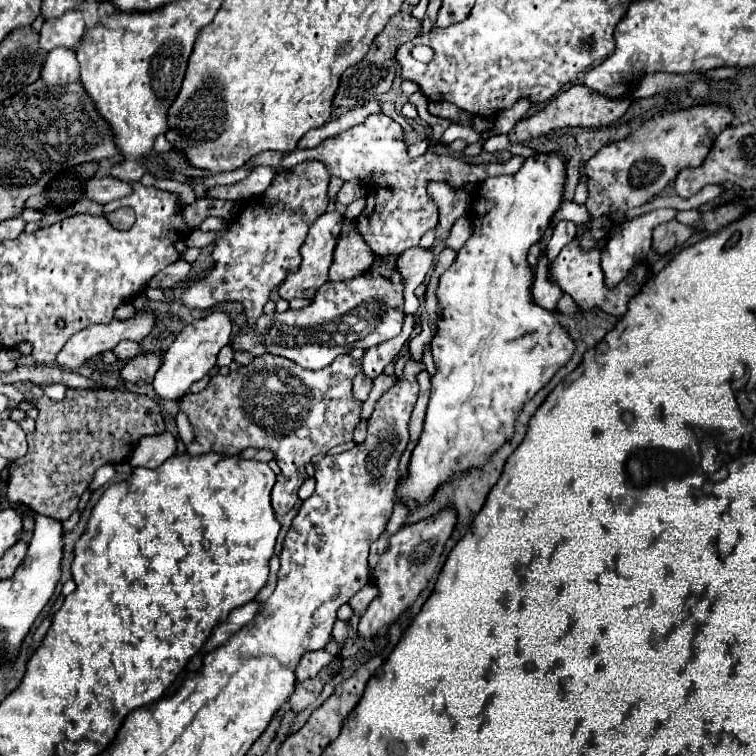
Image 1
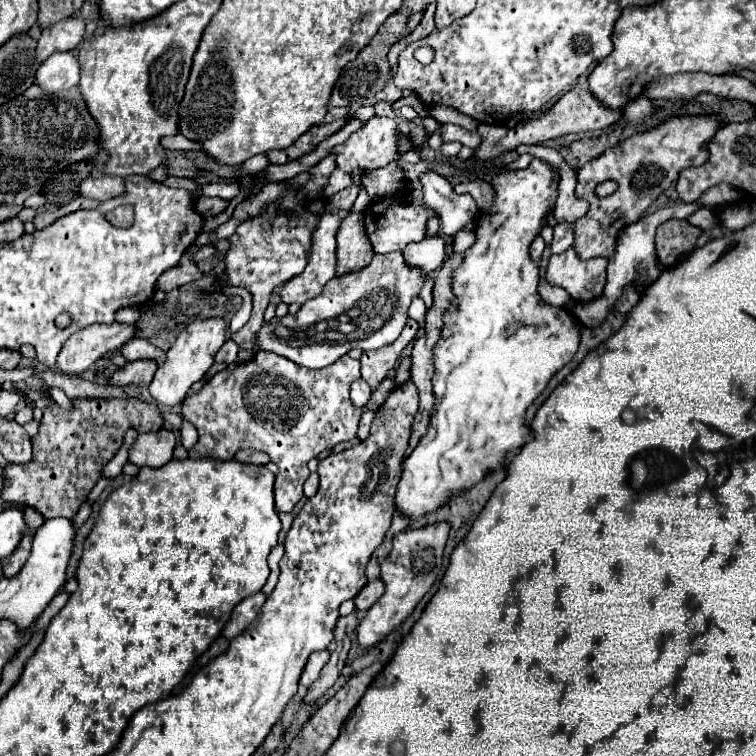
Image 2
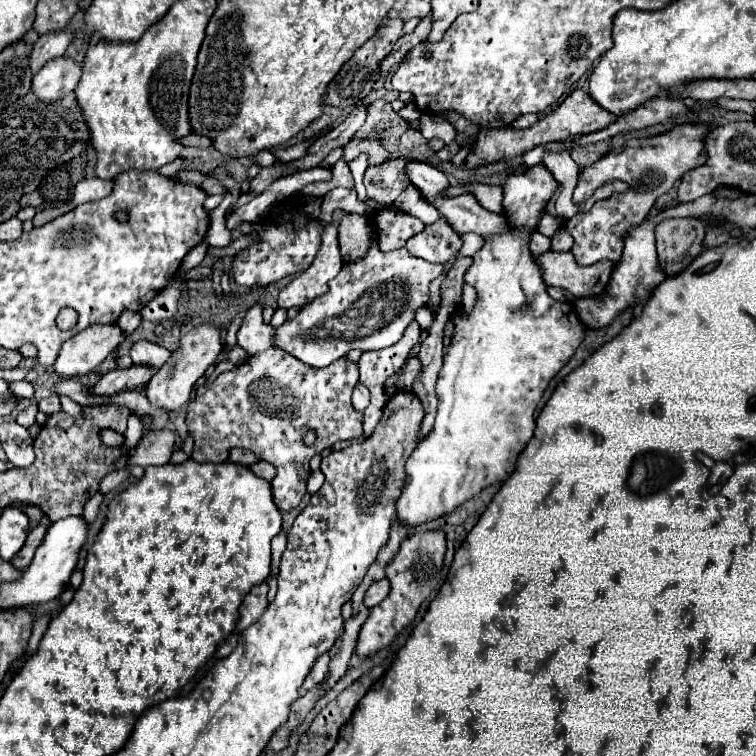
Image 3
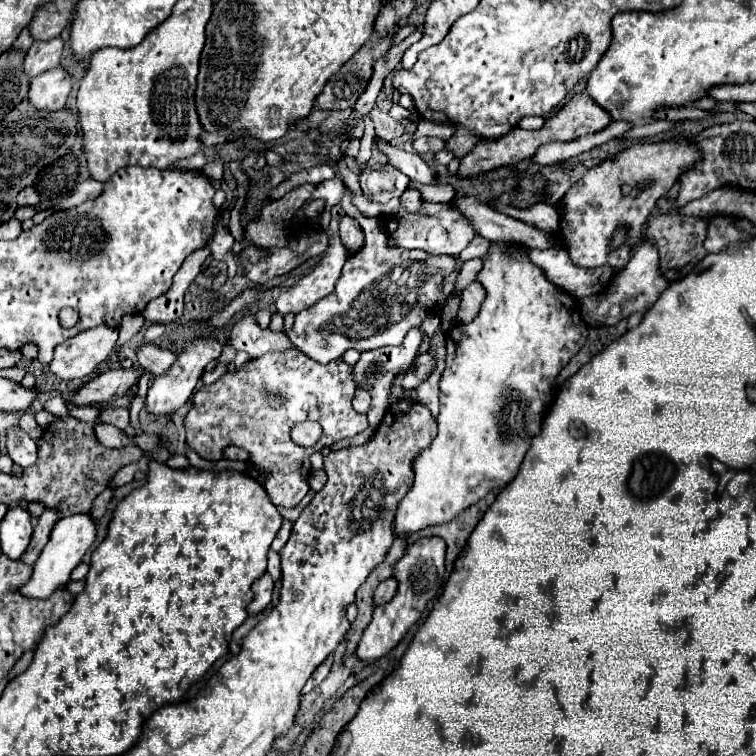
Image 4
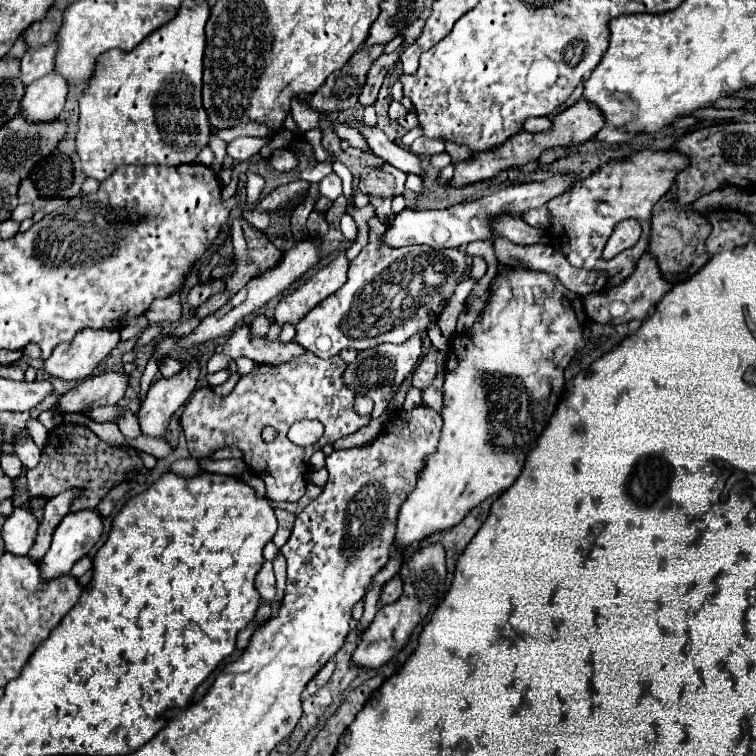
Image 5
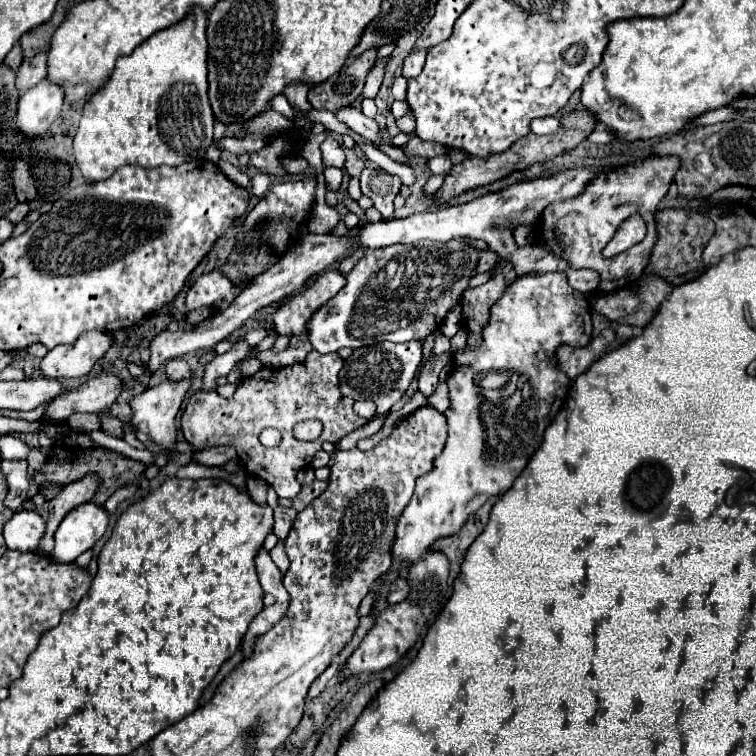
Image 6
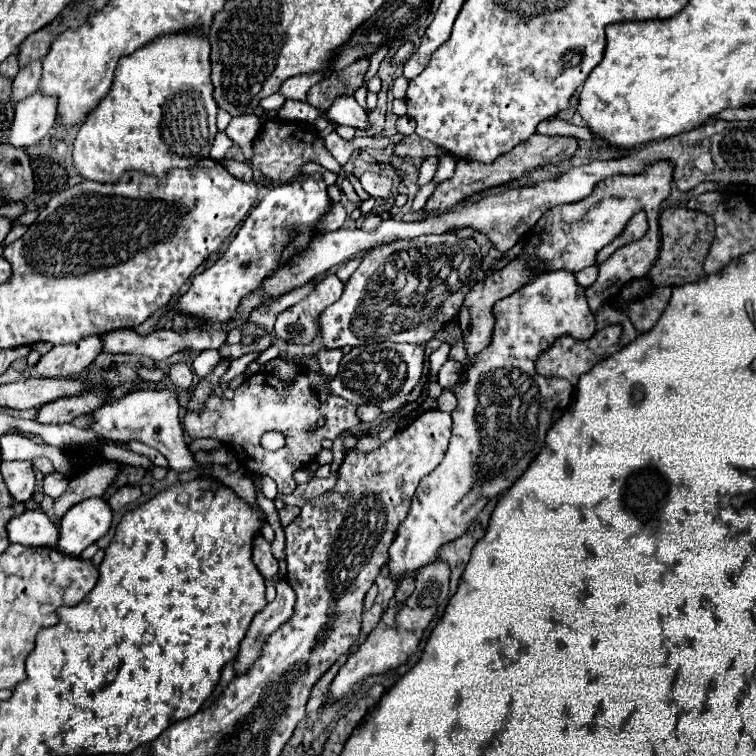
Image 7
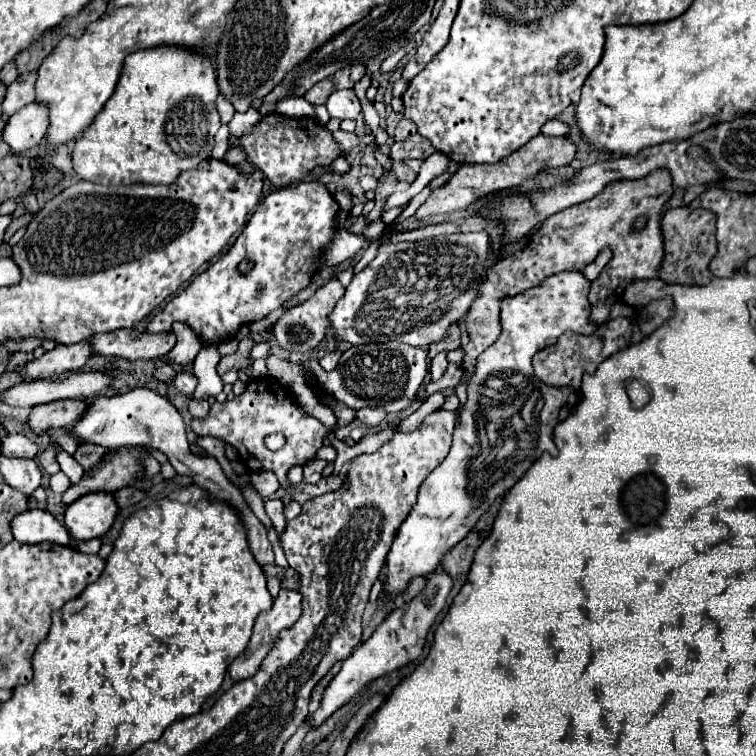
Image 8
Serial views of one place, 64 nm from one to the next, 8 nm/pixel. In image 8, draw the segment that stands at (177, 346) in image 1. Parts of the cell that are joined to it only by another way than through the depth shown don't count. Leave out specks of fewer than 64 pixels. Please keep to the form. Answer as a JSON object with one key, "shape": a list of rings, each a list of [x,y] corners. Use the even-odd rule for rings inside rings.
{"shape":[[[134,388],[134,390],[120,394],[120,396],[94,398],[90,402],[86,414],[76,422],[76,426],[72,430],[74,430],[74,434],[78,434],[82,438],[82,442],[100,444],[104,448],[146,446],[146,448],[154,448],[154,450],[164,452],[168,456],[168,462],[174,466],[176,474],[190,474],[198,486],[202,486],[214,498],[226,500],[228,504],[232,504],[242,514],[246,530],[248,530],[250,550],[252,550],[256,562],[258,562],[258,556],[274,556],[266,528],[252,514],[252,510],[248,508],[240,490],[224,476],[220,464],[212,456],[210,458],[198,458],[196,454],[190,452],[190,448],[188,448],[190,444],[186,440],[186,428],[184,428],[182,416],[166,396],[160,396],[148,388]],[[140,440],[142,440],[142,444],[140,444]]]}

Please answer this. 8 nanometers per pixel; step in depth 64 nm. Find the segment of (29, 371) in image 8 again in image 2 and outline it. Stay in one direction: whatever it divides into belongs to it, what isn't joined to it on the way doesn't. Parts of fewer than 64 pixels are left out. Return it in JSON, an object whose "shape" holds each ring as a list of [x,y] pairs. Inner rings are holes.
{"shape":[[[94,324],[72,334],[58,354],[56,368],[64,374],[88,370],[102,354],[120,348],[138,336],[138,324]]]}

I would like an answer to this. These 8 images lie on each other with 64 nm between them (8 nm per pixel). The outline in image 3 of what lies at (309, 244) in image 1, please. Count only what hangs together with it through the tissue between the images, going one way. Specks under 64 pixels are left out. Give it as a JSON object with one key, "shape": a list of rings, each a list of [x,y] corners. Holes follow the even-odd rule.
{"shape":[[[328,224],[324,226],[322,232],[322,244],[320,250],[310,264],[310,268],[302,274],[298,274],[286,288],[282,288],[278,296],[278,306],[280,308],[290,308],[298,306],[302,308],[316,296],[322,296],[328,292],[328,282],[340,272],[342,268],[342,256],[338,248],[338,234],[336,226]]]}

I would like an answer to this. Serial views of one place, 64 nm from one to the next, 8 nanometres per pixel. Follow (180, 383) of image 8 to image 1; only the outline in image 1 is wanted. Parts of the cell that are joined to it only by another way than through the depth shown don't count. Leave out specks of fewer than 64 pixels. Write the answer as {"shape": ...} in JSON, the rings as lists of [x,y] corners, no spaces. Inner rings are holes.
{"shape":[[[120,342],[120,344],[114,346],[112,352],[114,352],[116,358],[120,358],[120,360],[126,360],[126,358],[130,360],[130,358],[134,358],[134,356],[140,354],[140,346],[138,346],[138,342]]]}

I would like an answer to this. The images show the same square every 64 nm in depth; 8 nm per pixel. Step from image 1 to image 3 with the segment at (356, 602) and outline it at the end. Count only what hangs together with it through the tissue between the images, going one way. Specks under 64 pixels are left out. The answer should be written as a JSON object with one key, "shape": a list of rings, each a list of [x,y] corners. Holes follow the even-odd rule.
{"shape":[[[386,578],[374,582],[368,590],[366,590],[366,596],[364,596],[364,606],[366,608],[372,608],[376,604],[380,604],[380,600],[384,600],[384,596],[388,596],[390,592],[390,584]]]}

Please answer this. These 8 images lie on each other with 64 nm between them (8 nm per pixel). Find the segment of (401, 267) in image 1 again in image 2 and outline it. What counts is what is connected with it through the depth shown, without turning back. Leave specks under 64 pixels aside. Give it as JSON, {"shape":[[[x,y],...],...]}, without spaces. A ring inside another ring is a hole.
{"shape":[[[440,236],[424,238],[420,244],[408,244],[408,248],[404,248],[404,262],[420,268],[424,274],[436,270],[444,262],[444,256],[448,256],[448,252]],[[412,298],[410,302],[410,308],[408,308],[408,316],[422,322],[424,320],[424,314],[426,314],[426,306],[422,302],[422,298]]]}

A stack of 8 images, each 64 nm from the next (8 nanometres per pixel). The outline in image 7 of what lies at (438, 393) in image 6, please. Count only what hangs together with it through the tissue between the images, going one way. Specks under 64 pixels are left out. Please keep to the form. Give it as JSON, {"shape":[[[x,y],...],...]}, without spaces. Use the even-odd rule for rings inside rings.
{"shape":[[[444,388],[442,394],[436,398],[436,402],[438,402],[438,408],[440,408],[442,412],[450,412],[452,408],[456,408],[456,396],[452,394],[450,388]]]}

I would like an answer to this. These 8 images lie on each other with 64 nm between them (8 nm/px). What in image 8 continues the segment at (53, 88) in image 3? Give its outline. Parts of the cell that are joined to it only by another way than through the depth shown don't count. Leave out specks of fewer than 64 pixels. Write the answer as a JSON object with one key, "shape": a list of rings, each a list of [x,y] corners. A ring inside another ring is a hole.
{"shape":[[[34,100],[10,116],[4,128],[4,142],[8,142],[10,148],[20,154],[40,144],[46,136],[48,126],[48,108],[42,102]]]}

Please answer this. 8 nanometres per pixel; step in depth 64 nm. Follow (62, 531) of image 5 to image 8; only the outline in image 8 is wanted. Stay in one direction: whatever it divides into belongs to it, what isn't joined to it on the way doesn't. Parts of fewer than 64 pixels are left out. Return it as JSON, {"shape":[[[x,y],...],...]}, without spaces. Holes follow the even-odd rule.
{"shape":[[[106,492],[82,496],[78,502],[70,504],[64,512],[64,526],[70,534],[70,544],[76,546],[78,542],[104,536],[110,530],[116,512],[118,506],[114,496]]]}

